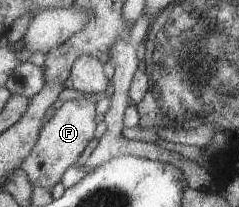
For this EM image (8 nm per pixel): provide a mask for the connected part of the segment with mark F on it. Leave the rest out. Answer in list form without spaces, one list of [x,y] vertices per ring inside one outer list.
[[[77,99],[56,106],[54,116],[41,130],[39,141],[31,151],[31,155],[25,159],[21,169],[29,176],[29,181],[34,188],[42,187],[52,189],[62,181],[63,175],[69,167],[77,164],[81,153],[87,149],[87,145],[95,139],[97,129],[97,103],[89,99]]]

